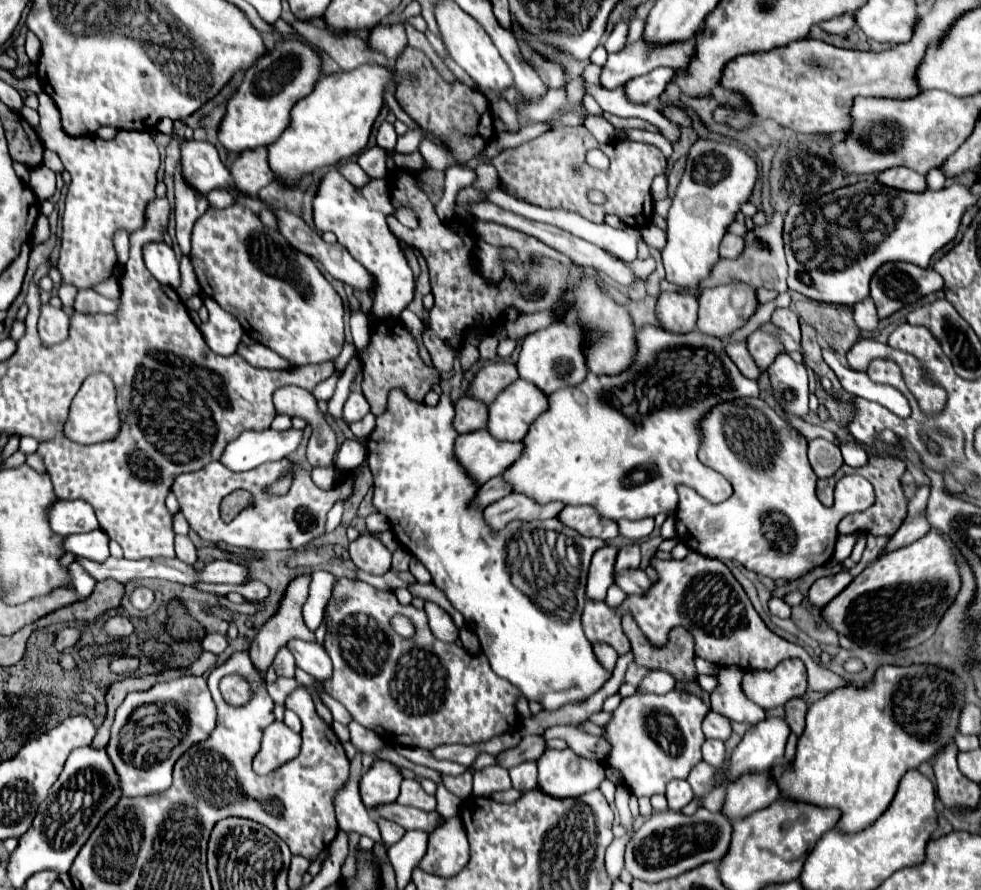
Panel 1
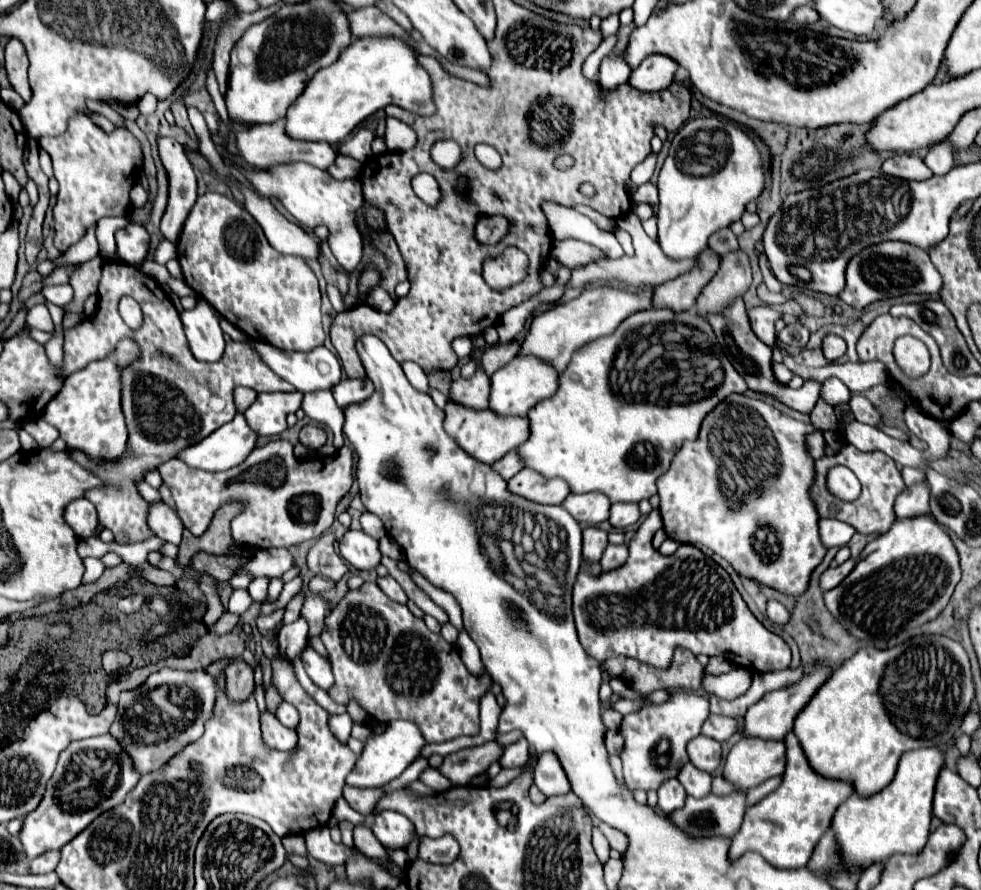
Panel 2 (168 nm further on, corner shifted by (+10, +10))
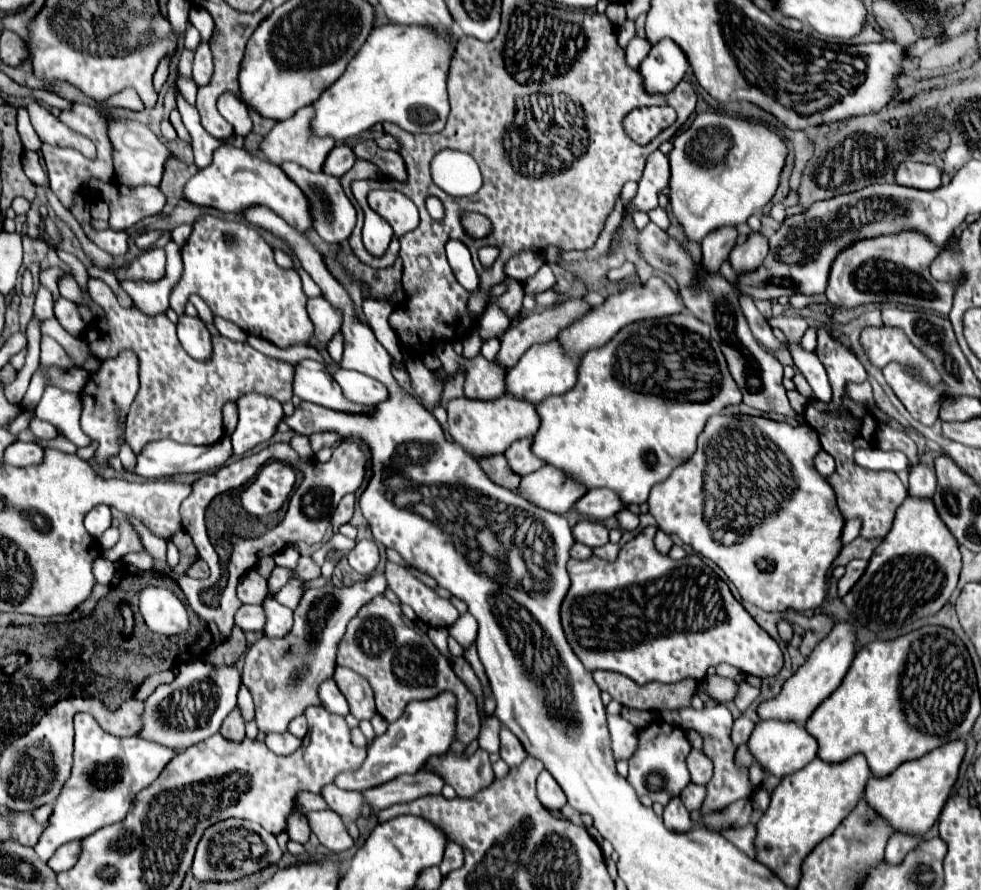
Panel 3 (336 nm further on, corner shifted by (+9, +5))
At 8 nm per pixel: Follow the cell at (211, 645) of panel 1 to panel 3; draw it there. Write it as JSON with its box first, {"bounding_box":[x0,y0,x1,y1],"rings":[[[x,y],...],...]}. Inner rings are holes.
{"bounding_box":[236,605,266,631],"rings":[[[242,605],[236,613],[236,625],[244,631],[262,631],[266,625],[266,613],[262,605]]]}

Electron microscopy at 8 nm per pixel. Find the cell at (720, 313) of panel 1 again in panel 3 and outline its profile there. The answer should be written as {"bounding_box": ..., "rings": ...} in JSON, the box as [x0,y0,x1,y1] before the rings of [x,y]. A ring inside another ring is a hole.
{"bounding_box":[730,233,768,273],"rings":[[[752,233],[744,245],[736,245],[736,249],[730,253],[730,263],[736,273],[752,271],[764,261],[768,249],[768,237],[764,237],[762,233]]]}

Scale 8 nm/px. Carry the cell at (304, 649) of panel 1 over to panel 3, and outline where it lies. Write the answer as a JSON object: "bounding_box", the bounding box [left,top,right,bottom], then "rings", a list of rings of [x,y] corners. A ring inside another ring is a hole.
{"bounding_box":[320,679,350,717],"rings":[[[332,679],[326,681],[326,685],[322,685],[322,689],[320,689],[320,701],[322,701],[322,707],[326,711],[334,713],[334,715],[346,717],[350,713],[346,697],[340,693],[340,689],[336,687],[336,683]]]}

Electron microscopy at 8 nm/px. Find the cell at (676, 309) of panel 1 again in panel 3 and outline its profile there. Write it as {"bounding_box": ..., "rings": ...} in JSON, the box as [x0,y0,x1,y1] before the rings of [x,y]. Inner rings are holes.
{"bounding_box":[702,227,736,273],"rings":[[[718,227],[702,241],[702,267],[706,273],[716,273],[736,245],[736,227]]]}

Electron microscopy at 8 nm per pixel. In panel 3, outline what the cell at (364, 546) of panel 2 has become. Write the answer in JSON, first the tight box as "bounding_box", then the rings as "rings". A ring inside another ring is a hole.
{"bounding_box":[348,539,380,575],"rings":[[[362,539],[356,543],[356,547],[348,553],[348,563],[354,571],[362,573],[362,575],[370,575],[372,571],[376,571],[378,563],[380,563],[380,549],[374,541]]]}

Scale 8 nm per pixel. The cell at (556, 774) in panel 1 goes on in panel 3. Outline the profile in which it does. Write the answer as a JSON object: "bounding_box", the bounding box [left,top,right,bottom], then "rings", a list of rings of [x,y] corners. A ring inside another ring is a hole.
{"bounding_box":[538,771,566,809],"rings":[[[548,771],[538,777],[538,799],[546,809],[562,809],[566,805],[566,795]]]}

